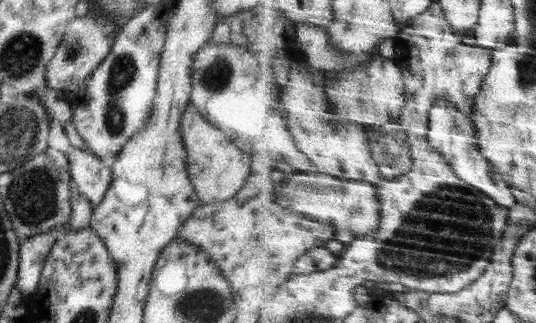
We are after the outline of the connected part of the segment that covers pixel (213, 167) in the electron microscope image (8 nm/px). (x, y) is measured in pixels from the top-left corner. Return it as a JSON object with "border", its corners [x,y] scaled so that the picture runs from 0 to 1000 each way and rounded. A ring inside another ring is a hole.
{"border":[[[351,325],[338,359],[338,418],[349,471],[349,529],[375,628],[399,632],[442,610],[468,539],[466,480],[446,461],[362,331]]]}

